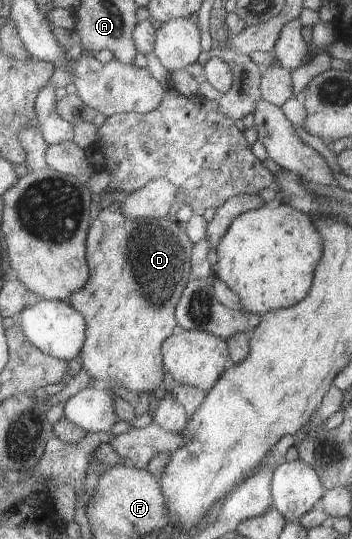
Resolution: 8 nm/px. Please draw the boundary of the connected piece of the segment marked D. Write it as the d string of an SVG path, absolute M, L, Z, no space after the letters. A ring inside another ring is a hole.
M111 202L100 209L95 220L90 221L86 233L88 278L83 287L67 297L67 302L83 316L86 325L77 361L98 384L115 380L117 385L137 395L146 391L154 397L166 389L161 382L165 371L160 347L175 327L174 307L190 279L192 243L185 235L182 224L174 218L126 218L120 210L121 204Z

